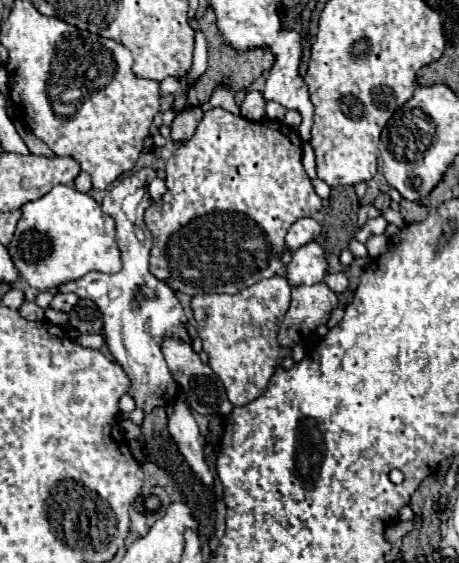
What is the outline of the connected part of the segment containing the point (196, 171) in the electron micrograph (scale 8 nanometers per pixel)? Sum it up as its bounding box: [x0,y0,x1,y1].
[144,108,322,296]

